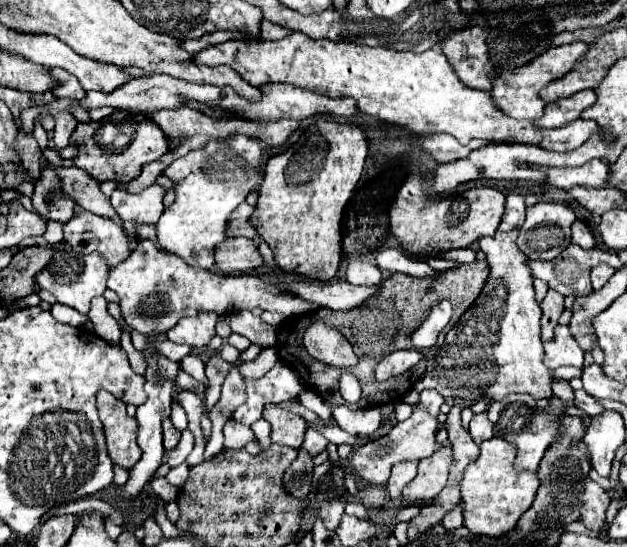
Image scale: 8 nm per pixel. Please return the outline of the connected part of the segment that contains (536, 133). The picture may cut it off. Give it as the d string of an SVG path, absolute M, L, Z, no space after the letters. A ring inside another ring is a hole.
M291 32L283 40L275 42L229 40L195 54L193 60L205 66L225 64L251 86L281 82L301 86L331 98L351 96L357 100L361 112L381 122L405 126L417 134L447 132L461 144L467 144L473 138L481 138L489 142L521 142L535 144L553 152L569 152L579 148L585 140L591 138L593 130L597 130L597 122L581 118L553 130L537 128L533 122L509 118L495 108L489 92L467 88L457 78L447 58L435 50L421 54L397 52L391 48L371 48L351 42L343 44L333 40L313 40L301 32Z

